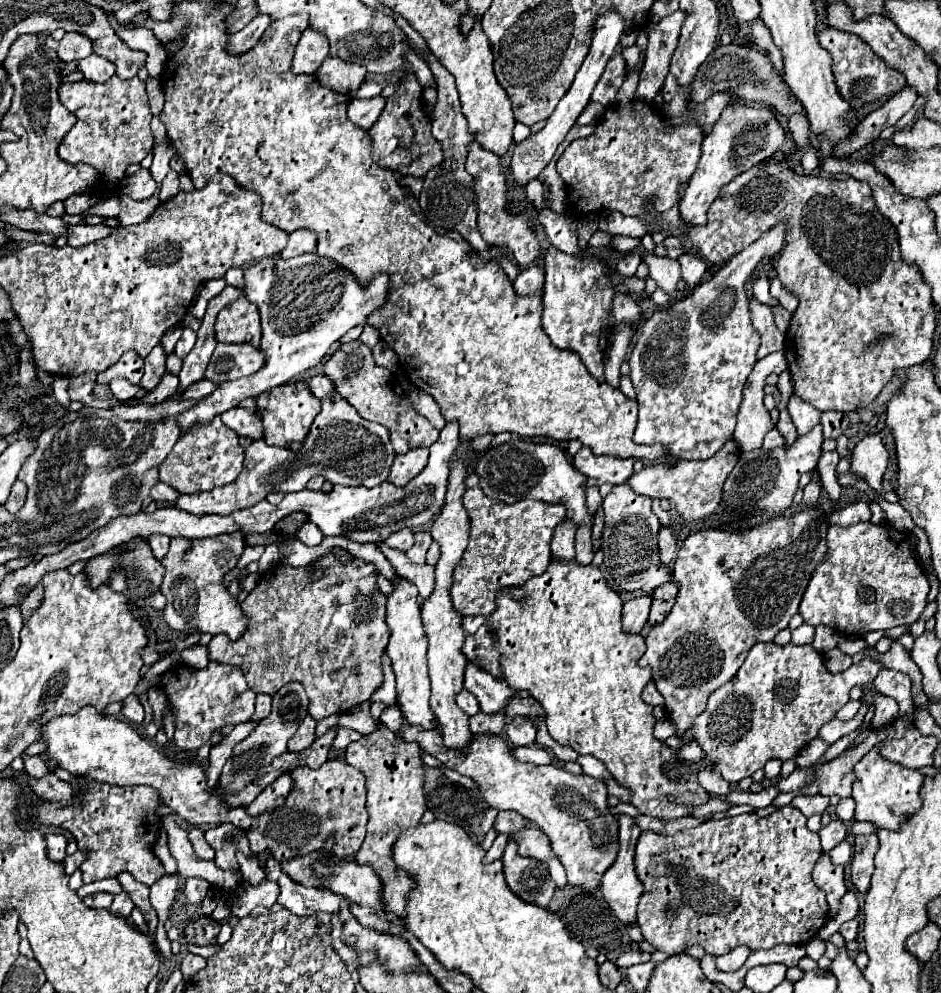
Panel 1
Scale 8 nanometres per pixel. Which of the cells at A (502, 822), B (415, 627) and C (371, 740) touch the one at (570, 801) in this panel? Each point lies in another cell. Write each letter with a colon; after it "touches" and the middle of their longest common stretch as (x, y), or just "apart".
A: touches (518, 813)
B: touches (418, 725)
C: touches (409, 741)

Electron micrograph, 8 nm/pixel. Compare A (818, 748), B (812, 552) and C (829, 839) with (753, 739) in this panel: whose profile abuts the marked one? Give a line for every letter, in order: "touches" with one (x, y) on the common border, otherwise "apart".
A: touches (804, 746)
B: touches (724, 683)
C: apart

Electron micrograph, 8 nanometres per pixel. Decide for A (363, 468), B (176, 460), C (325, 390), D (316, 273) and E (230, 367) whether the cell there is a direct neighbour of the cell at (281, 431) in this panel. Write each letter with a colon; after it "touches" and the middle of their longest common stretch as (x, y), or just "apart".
A: touches (312, 422)
B: apart
C: touches (312, 391)
D: touches (270, 388)
E: apart

